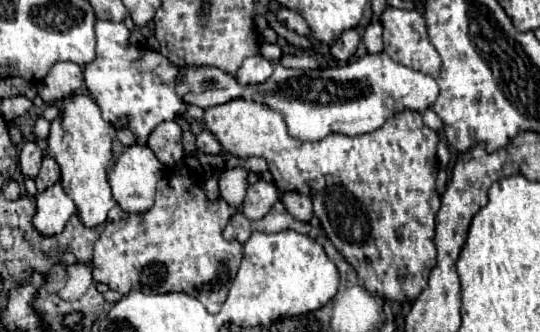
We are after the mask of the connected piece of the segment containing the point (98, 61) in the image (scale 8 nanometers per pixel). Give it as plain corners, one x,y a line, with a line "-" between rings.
97,20
97,56
83,68
85,84
91,96
97,100
103,120
115,124
119,118
127,118
127,128
135,134
137,144
147,144
149,134
161,122
175,120
189,104
177,94
177,84
183,82
183,68
171,64
163,54
131,44
131,30
123,22

